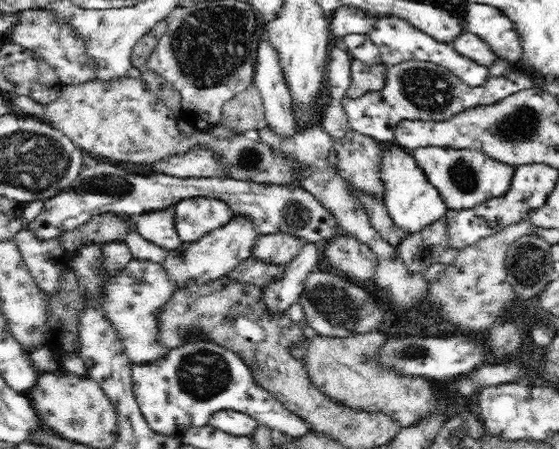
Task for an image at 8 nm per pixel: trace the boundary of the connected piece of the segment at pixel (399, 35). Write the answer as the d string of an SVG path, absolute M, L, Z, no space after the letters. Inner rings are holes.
M372 16L372 27L368 31L369 38L378 46L381 58L386 66L393 66L405 61L424 61L442 66L470 87L482 85L488 78L488 67L476 63L469 57L460 55L450 44L436 41L427 33L416 29L407 21L394 16Z

